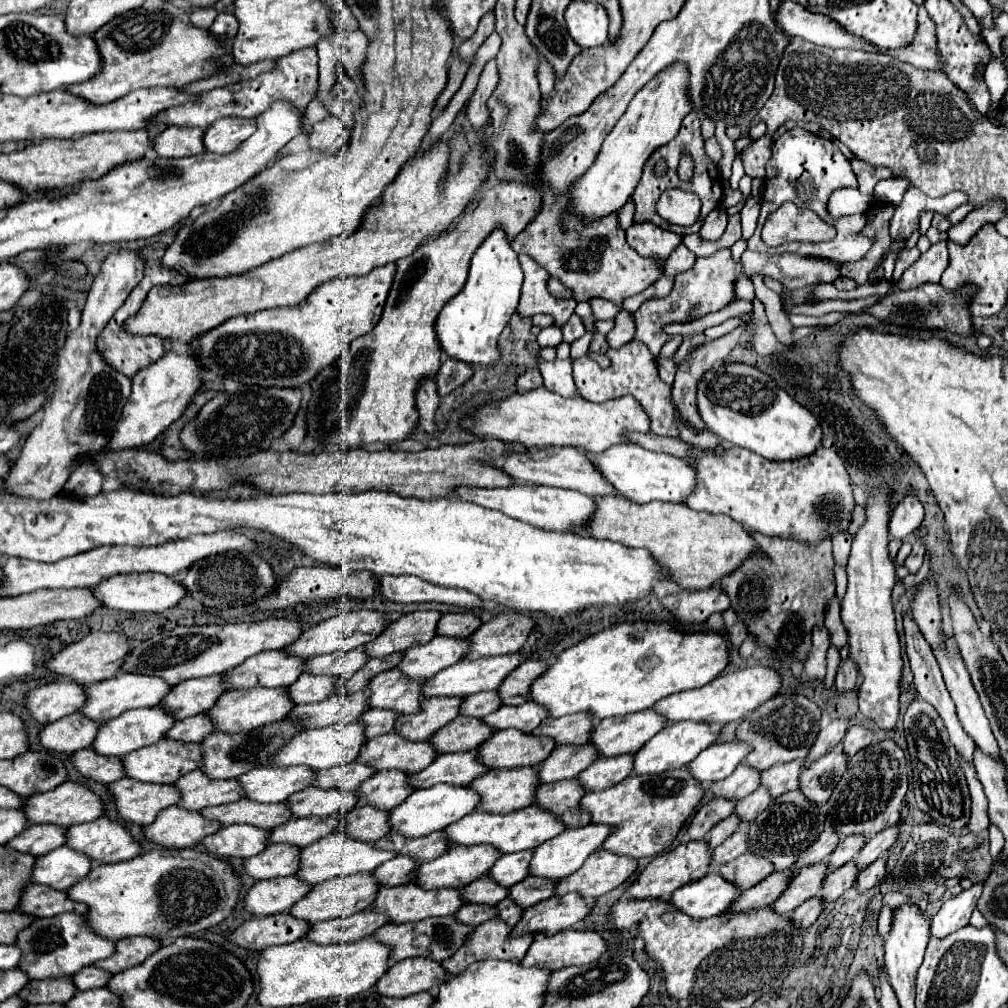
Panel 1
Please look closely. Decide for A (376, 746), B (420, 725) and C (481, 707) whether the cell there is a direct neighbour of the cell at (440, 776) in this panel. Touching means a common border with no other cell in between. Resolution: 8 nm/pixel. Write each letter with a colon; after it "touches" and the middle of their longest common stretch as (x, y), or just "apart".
A: touches (424, 767)
B: apart
C: apart

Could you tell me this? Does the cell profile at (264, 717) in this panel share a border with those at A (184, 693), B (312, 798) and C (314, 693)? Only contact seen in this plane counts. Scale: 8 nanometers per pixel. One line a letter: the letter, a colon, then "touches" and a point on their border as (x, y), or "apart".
A: touches (214, 703)
B: apart
C: touches (290, 696)

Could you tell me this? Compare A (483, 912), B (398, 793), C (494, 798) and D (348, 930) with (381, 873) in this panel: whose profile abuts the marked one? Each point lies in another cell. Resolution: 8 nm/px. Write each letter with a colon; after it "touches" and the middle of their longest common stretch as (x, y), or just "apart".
A: apart
B: apart
C: apart
D: apart

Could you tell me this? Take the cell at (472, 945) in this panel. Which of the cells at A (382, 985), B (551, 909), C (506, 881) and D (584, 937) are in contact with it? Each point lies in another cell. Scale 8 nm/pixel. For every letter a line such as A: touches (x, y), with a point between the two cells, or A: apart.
A: touches (443, 969)
B: touches (518, 936)
C: apart
D: touches (527, 949)

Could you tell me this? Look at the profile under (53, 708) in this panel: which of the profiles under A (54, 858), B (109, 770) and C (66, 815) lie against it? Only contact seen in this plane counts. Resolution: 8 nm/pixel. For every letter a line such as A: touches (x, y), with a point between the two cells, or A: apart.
A: apart
B: apart
C: apart

